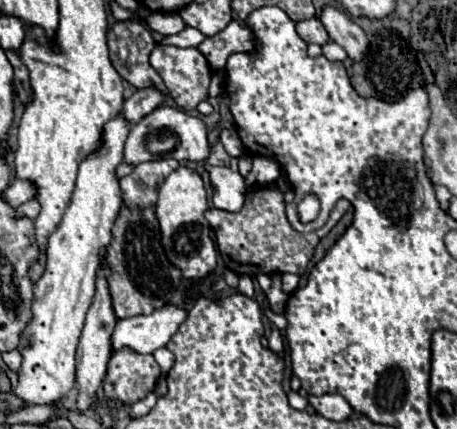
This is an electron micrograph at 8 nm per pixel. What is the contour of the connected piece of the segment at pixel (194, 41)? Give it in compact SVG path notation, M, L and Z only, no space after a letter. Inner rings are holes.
M186 26L180 34L174 34L174 36L166 36L164 40L162 40L162 44L172 44L172 46L178 46L178 48L198 48L202 42L204 42L204 34L202 32L198 32L198 30L194 30L194 28L190 28L190 26Z

